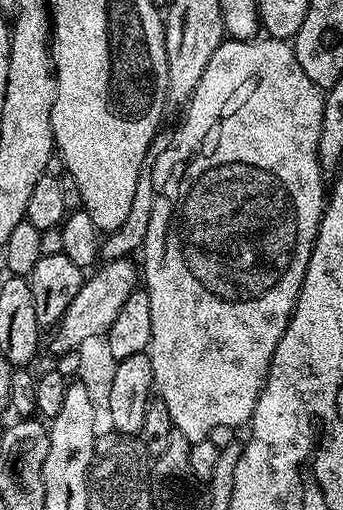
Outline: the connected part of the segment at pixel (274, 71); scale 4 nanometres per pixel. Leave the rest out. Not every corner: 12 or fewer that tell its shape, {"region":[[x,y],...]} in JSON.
{"region":[[225,39],[142,249],[171,427],[252,419],[324,217],[324,92]]}

